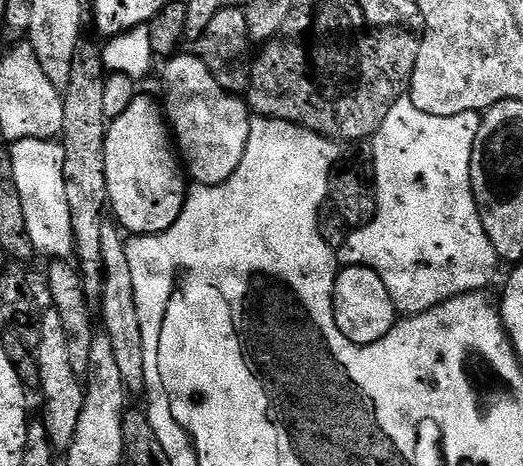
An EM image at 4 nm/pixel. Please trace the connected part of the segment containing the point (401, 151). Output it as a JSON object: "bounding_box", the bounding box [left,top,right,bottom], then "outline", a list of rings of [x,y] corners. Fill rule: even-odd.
{"bounding_box":[339,98,499,317],"outline":[[[402,98],[395,102],[395,106],[391,106],[387,118],[383,118],[383,126],[379,126],[379,130],[371,138],[371,145],[373,144],[373,168],[371,167],[371,172],[375,177],[377,212],[373,215],[373,221],[370,224],[364,224],[361,228],[354,228],[348,233],[350,236],[346,238],[341,252],[339,248],[339,260],[345,266],[363,266],[375,270],[375,274],[379,274],[379,278],[383,278],[383,286],[387,286],[387,294],[391,294],[391,302],[397,307],[397,311],[402,317],[418,316],[456,296],[488,289],[488,284],[492,282],[493,275],[497,272],[499,257],[495,246],[491,246],[491,238],[487,238],[487,234],[483,230],[483,222],[479,218],[477,200],[473,196],[473,187],[471,186],[471,154],[475,146],[475,138],[479,134],[480,125],[481,116],[478,113],[468,112],[454,116],[423,114],[423,110],[416,108],[412,100]]]}

